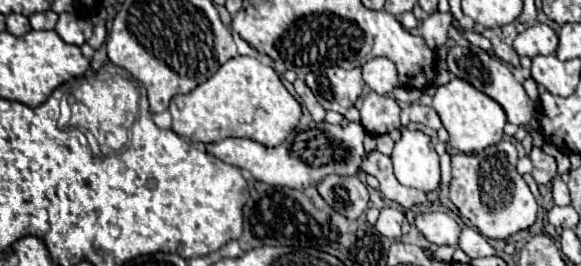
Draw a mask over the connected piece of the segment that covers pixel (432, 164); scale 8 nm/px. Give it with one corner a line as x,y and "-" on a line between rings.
402,128
400,140
396,142
392,152
392,162
398,182
418,188
426,194
438,190
440,164
428,134
420,130

